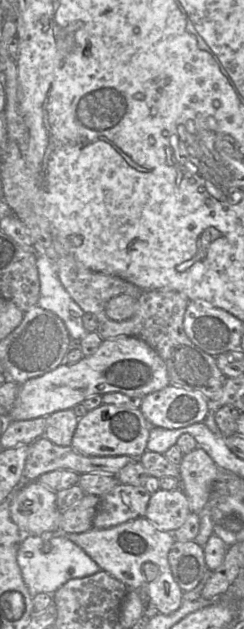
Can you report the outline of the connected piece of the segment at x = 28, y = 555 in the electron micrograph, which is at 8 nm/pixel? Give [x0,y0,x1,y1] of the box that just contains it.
[17,535,101,598]

